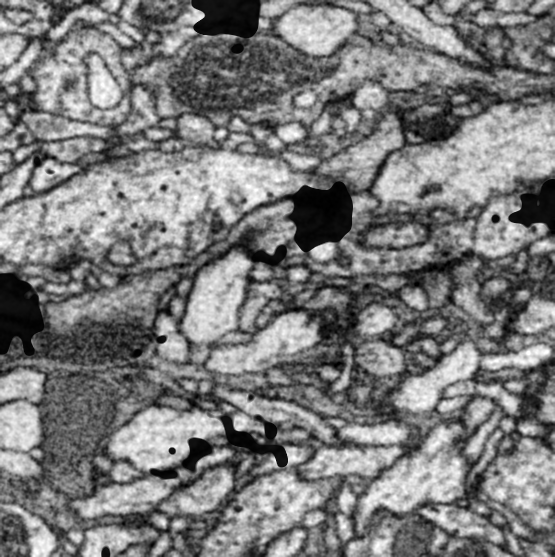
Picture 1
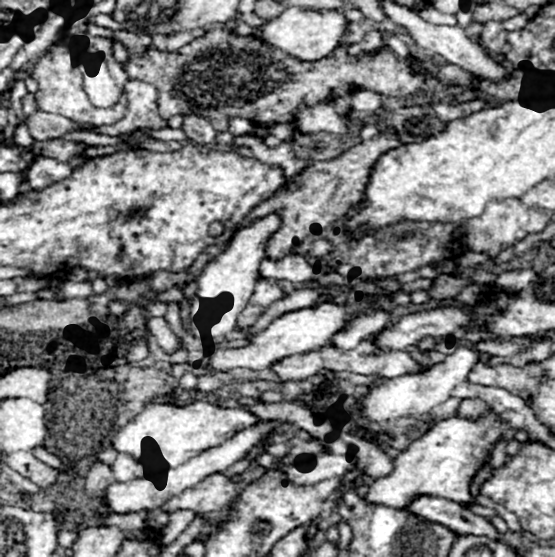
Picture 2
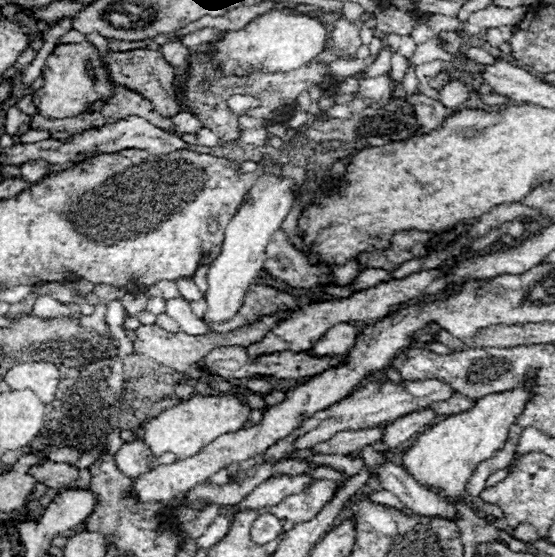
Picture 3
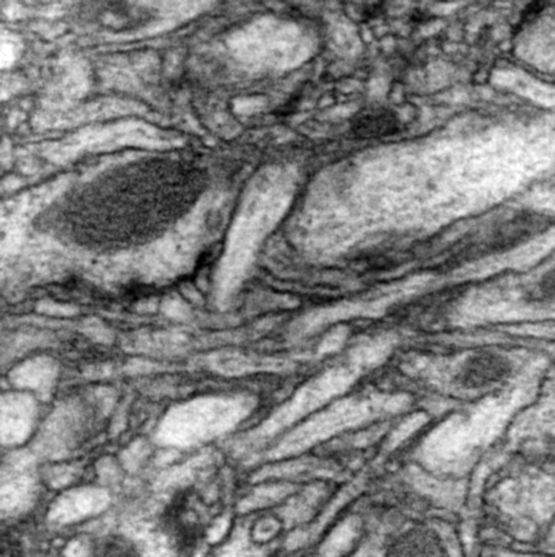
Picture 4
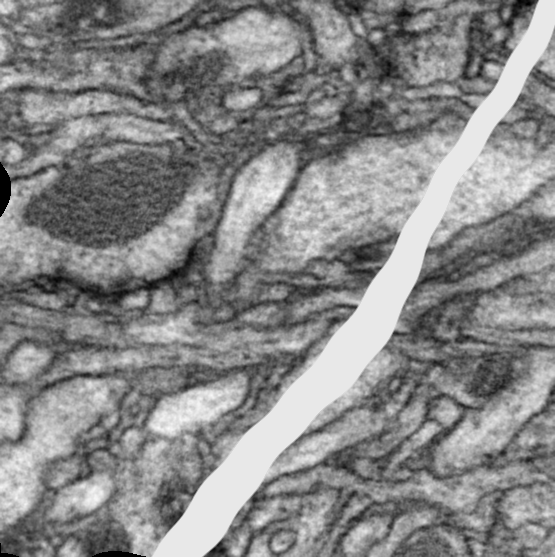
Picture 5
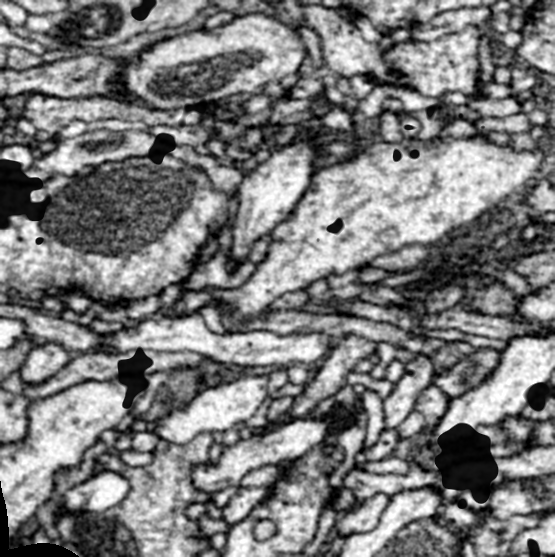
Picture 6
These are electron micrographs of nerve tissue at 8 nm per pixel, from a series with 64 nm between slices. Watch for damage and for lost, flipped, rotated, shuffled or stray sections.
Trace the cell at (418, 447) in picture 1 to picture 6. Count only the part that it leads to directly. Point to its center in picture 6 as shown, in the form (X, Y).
(528, 363)

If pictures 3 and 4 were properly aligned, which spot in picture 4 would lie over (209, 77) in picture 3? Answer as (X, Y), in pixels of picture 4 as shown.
(209, 77)

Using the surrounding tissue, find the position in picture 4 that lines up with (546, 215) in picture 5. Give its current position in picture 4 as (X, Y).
(536, 208)

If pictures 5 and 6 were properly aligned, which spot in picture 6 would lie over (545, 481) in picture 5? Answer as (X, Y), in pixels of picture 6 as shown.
(535, 474)

